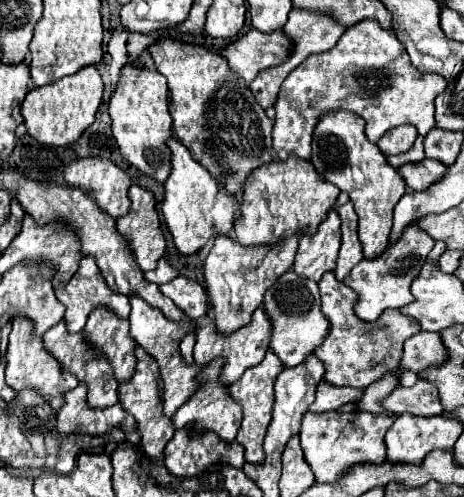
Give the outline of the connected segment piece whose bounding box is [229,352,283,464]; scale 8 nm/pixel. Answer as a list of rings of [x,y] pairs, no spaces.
[[[267,352],[261,364],[243,372],[243,376],[235,384],[229,386],[229,396],[243,408],[243,422],[241,422],[235,442],[239,442],[245,448],[245,462],[249,462],[249,464],[259,464],[263,460],[263,438],[265,438],[265,430],[271,422],[273,382],[281,370],[283,370],[281,360],[273,352]]]

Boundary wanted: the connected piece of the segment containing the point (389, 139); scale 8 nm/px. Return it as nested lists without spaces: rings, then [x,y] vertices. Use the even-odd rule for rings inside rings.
[[[395,126],[377,142],[377,146],[383,154],[403,154],[413,148],[415,138],[417,130],[413,126]]]

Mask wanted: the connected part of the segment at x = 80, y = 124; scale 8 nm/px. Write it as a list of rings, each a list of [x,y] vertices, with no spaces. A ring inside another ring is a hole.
[[[95,66],[79,70],[75,76],[65,76],[43,88],[31,88],[21,104],[21,116],[25,120],[29,136],[47,146],[67,146],[81,138],[81,134],[93,124],[97,106],[101,104],[103,82]]]

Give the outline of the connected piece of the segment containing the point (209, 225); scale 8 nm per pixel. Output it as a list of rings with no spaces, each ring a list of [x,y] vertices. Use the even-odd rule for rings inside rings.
[[[171,138],[167,144],[173,152],[173,170],[165,182],[161,212],[179,254],[191,256],[197,254],[211,238],[231,234],[233,222],[239,216],[239,202],[237,198],[229,196],[227,190],[221,188],[211,178],[211,174],[191,158],[189,150],[177,138]]]

